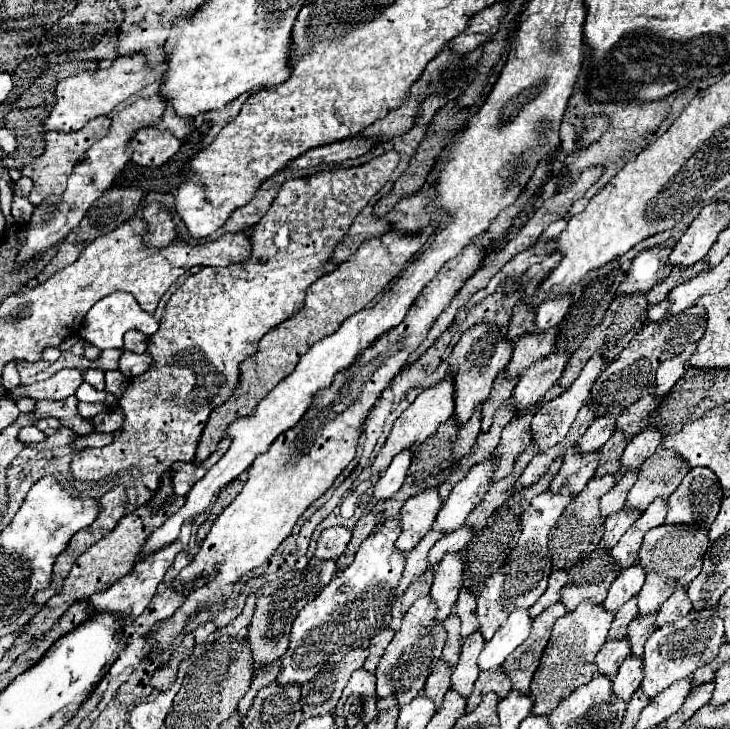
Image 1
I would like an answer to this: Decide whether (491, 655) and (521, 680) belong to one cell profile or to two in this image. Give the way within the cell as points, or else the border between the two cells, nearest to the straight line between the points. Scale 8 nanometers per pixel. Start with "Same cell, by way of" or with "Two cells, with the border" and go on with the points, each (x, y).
Two cells, with the border (502, 665), (506, 658), (530, 637), (534, 619)

